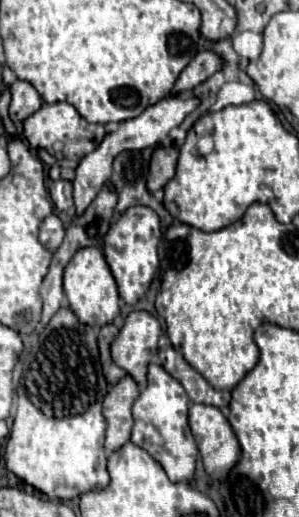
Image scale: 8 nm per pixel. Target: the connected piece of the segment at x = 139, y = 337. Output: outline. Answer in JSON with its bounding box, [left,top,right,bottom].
[111,310,163,390]

